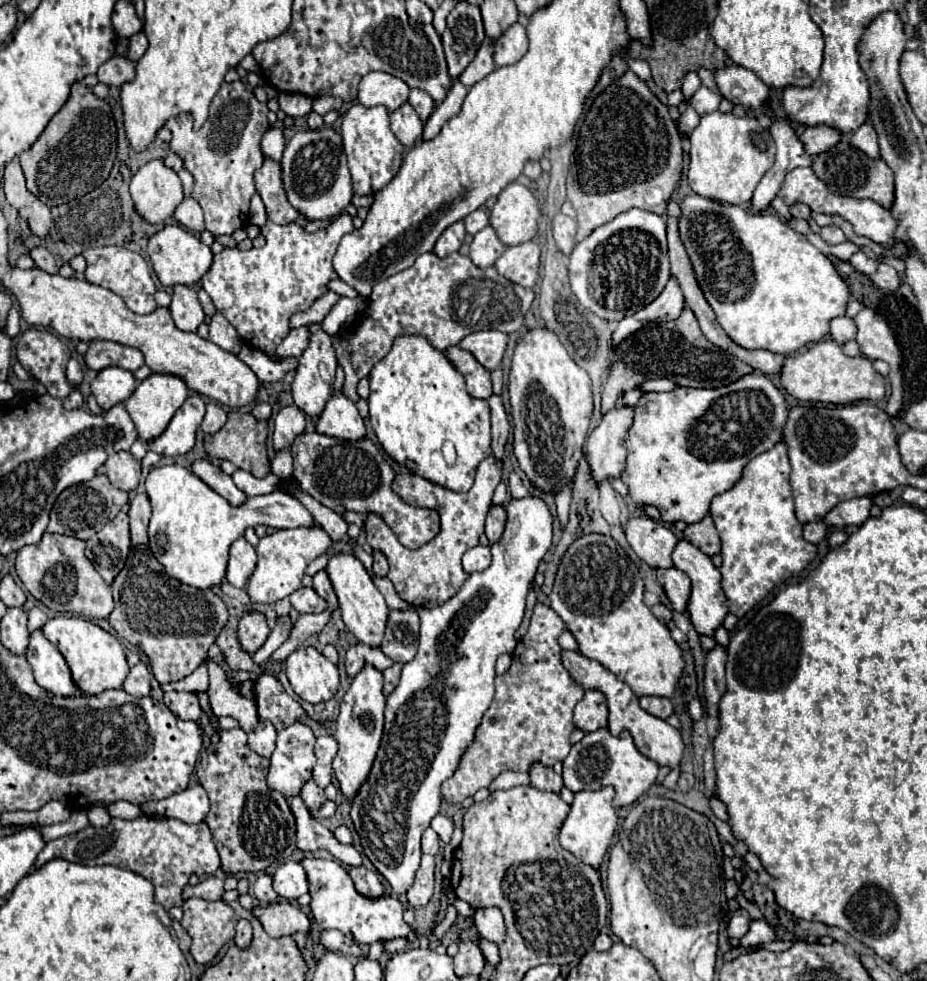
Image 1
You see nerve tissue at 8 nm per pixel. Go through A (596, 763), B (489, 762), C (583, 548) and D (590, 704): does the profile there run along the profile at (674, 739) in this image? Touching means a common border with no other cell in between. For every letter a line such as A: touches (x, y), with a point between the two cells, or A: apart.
A: touches (634, 743)
B: touches (569, 673)
C: touches (610, 671)
D: touches (605, 702)

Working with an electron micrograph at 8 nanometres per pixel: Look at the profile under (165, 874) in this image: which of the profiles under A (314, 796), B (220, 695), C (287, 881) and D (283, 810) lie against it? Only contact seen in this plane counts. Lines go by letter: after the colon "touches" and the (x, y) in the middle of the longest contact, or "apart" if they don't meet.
A: apart
B: apart
C: apart
D: touches (214, 845)

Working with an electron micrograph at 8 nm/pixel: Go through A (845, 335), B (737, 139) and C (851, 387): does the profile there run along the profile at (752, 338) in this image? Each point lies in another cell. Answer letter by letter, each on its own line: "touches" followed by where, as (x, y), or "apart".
A: touches (829, 323)
B: touches (720, 200)
C: touches (806, 345)

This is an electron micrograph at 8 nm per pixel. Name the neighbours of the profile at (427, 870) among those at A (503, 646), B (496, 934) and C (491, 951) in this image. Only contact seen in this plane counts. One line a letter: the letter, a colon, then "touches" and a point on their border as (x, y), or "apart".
A: touches (415, 874)
B: apart
C: apart

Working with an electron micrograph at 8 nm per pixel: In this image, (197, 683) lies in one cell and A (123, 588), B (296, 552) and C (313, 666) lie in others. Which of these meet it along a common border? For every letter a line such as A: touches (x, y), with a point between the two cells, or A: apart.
A: touches (182, 678)
B: apart
C: apart

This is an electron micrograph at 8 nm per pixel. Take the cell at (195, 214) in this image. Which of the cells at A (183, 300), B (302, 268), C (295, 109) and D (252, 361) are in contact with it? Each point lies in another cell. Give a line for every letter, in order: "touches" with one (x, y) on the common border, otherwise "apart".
A: apart
B: apart
C: apart
D: apart

